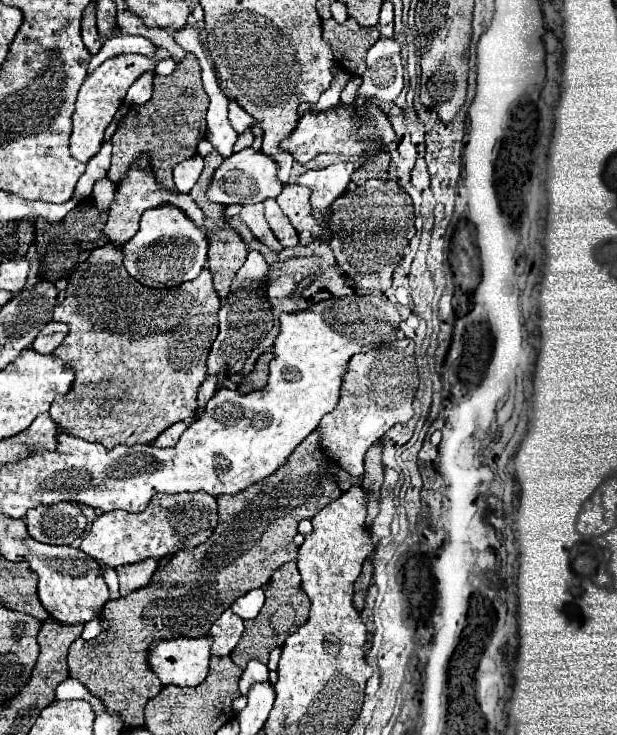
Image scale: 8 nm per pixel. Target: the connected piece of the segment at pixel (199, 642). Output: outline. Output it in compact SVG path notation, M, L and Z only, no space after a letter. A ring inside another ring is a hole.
M166 639L150 647L150 665L164 685L196 687L206 679L210 639Z

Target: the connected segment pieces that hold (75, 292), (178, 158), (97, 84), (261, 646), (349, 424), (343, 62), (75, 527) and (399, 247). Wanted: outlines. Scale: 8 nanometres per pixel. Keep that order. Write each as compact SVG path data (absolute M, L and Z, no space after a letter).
M108 243L94 249L70 275L66 297L54 307L54 321L66 323L70 331L52 355L74 371L70 391L50 405L54 423L66 435L114 449L116 445L152 443L172 423L194 419L196 393L206 377L208 351L218 335L218 309L220 299L208 269L202 269L194 281L178 287L148 289L128 275L122 265L120 247Z
M186 55L168 77L154 77L154 93L152 99L142 105L132 105L126 117L120 121L116 135L112 135L112 163L106 177L118 185L124 181L124 175L130 167L142 157L148 155L152 173L156 183L170 193L176 193L172 181L172 169L196 155L196 145L206 137L206 109L208 109L208 95L200 81L200 65L194 55Z
M156 47L154 55L138 55L138 53L122 53L116 55L112 59L106 59L92 75L86 77L86 81L82 83L80 91L78 91L78 99L76 99L76 109L72 115L72 133L70 133L70 153L74 159L86 163L102 145L104 141L104 131L110 125L110 121L114 119L118 107L122 105L128 87L144 73L144 71L152 71L160 59L170 59L170 53L162 47Z
M286 563L270 577L270 583L266 587L266 603L260 609L258 617L244 621L246 631L244 631L240 643L236 645L236 649L230 653L232 661L236 665L242 665L242 669L246 667L248 659L260 659L262 663L268 663L270 651L274 647L282 647L286 637L296 633L308 621L308 613L310 613L310 599L300 587L298 567L296 567L296 563Z
M408 337L384 343L368 353L354 355L348 361L342 377L340 401L332 413L324 415L316 433L320 435L320 447L328 459L332 459L350 477L362 477L364 453L376 443L392 425L412 419L414 393L418 387L418 371L414 361L414 341Z
M348 17L342 25L338 25L334 19L324 21L322 37L332 47L338 67L350 75L362 75L366 69L366 51L378 41L380 33L376 27L362 27Z
M54 503L28 511L26 527L32 539L50 545L72 545L86 527L78 503Z
M370 179L356 191L346 191L328 209L330 249L340 271L354 281L356 293L384 293L392 287L392 273L402 261L404 247L414 237L414 209L410 195L394 181Z

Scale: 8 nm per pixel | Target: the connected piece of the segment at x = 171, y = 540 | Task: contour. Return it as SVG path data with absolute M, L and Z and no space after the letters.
M202 491L178 493L178 495L160 493L154 495L148 507L140 513L116 509L112 513L102 513L100 517L96 517L90 533L82 539L80 549L92 559L98 559L110 567L136 563L146 557L158 561L164 555L172 555L180 549L188 549L204 543L212 535L216 523L218 523L216 497Z

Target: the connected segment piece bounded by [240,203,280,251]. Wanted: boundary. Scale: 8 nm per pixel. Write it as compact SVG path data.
M262 203L242 205L240 219L248 225L248 229L252 231L252 235L254 235L262 245L266 245L266 247L272 249L272 251L280 251L280 243L278 243L278 239L274 237L272 229L268 227L266 219L264 219L264 207L262 207Z

